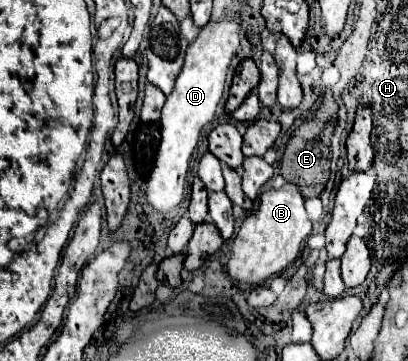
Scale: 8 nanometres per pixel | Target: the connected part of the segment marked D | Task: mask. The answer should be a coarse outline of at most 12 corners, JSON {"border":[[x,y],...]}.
{"border":[[239,19],[207,23],[161,109],[145,189],[183,199],[189,159],[215,115]]}

